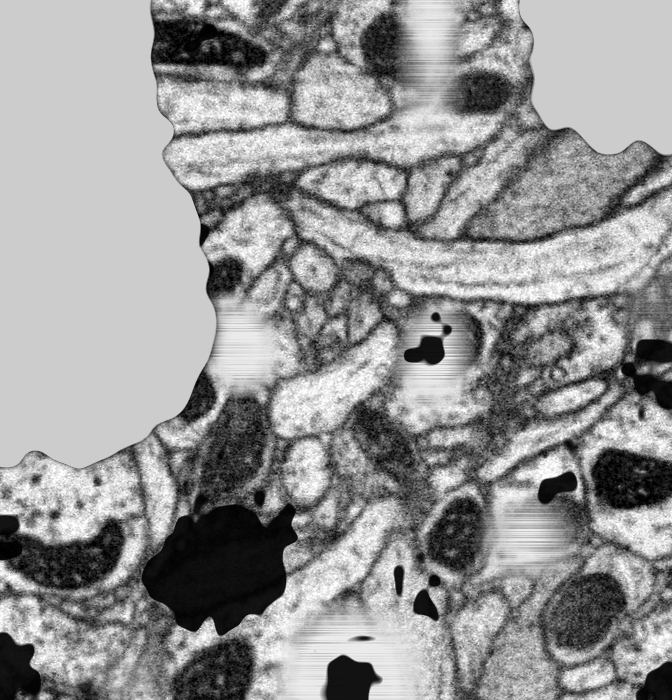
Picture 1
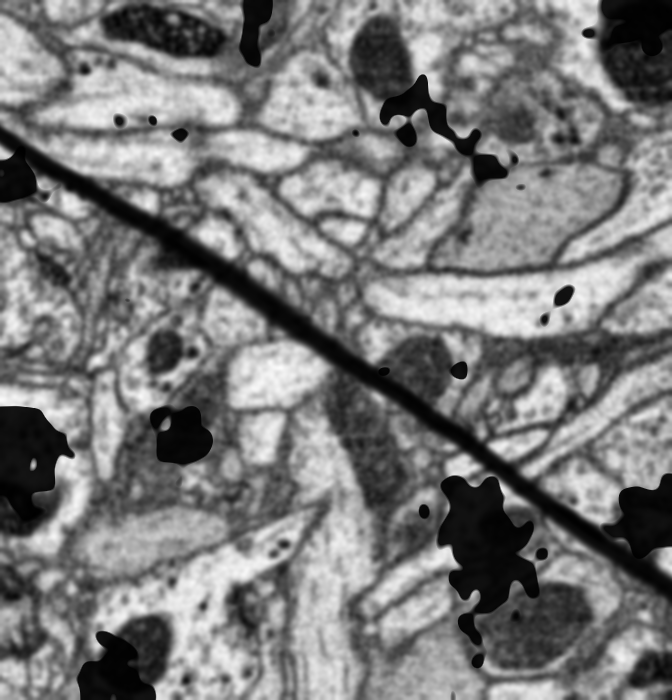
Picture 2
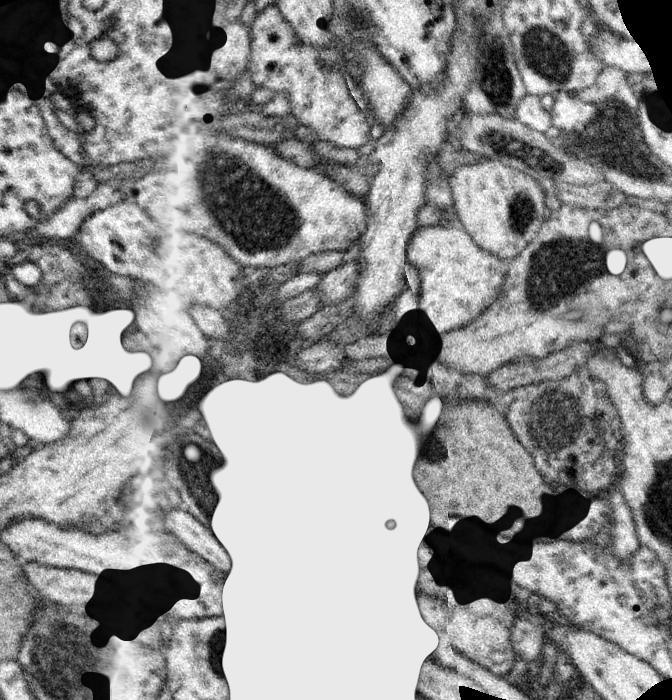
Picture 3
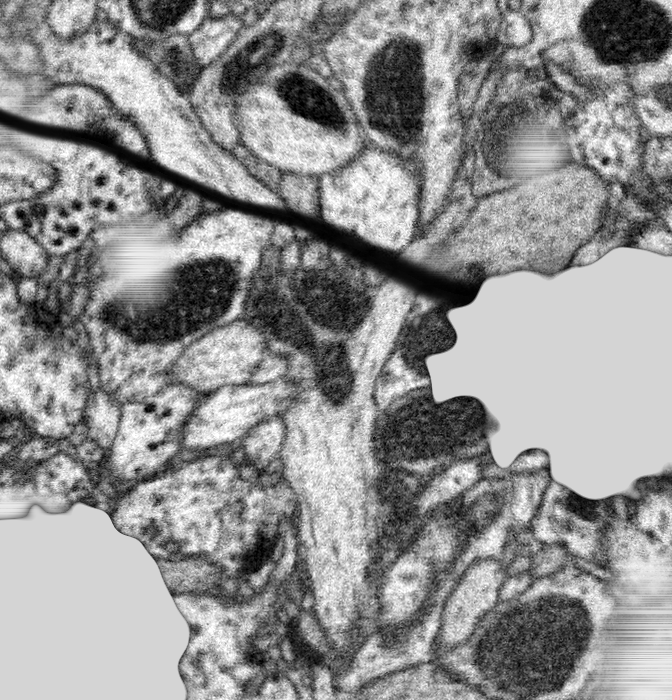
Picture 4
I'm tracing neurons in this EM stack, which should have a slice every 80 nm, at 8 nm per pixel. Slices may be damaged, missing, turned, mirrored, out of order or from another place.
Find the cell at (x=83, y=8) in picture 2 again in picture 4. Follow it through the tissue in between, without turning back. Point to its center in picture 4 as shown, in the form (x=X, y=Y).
(x=71, y=14)

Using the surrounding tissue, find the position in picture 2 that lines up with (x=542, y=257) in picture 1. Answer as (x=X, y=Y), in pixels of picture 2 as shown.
(x=506, y=291)

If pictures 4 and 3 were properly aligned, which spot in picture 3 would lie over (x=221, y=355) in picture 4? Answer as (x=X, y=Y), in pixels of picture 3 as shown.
(x=198, y=264)

